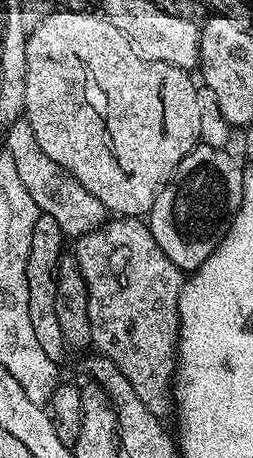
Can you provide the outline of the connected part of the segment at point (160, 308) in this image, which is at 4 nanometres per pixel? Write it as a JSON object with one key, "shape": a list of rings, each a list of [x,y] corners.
{"shape":[[[115,216],[101,229],[88,231],[73,242],[72,255],[78,260],[84,283],[88,283],[88,319],[90,340],[101,356],[107,357],[132,383],[132,388],[149,407],[150,412],[165,415],[172,409],[172,386],[176,381],[178,360],[178,300],[184,284],[183,270],[178,269],[160,251],[160,243],[152,235],[142,217]]]}

